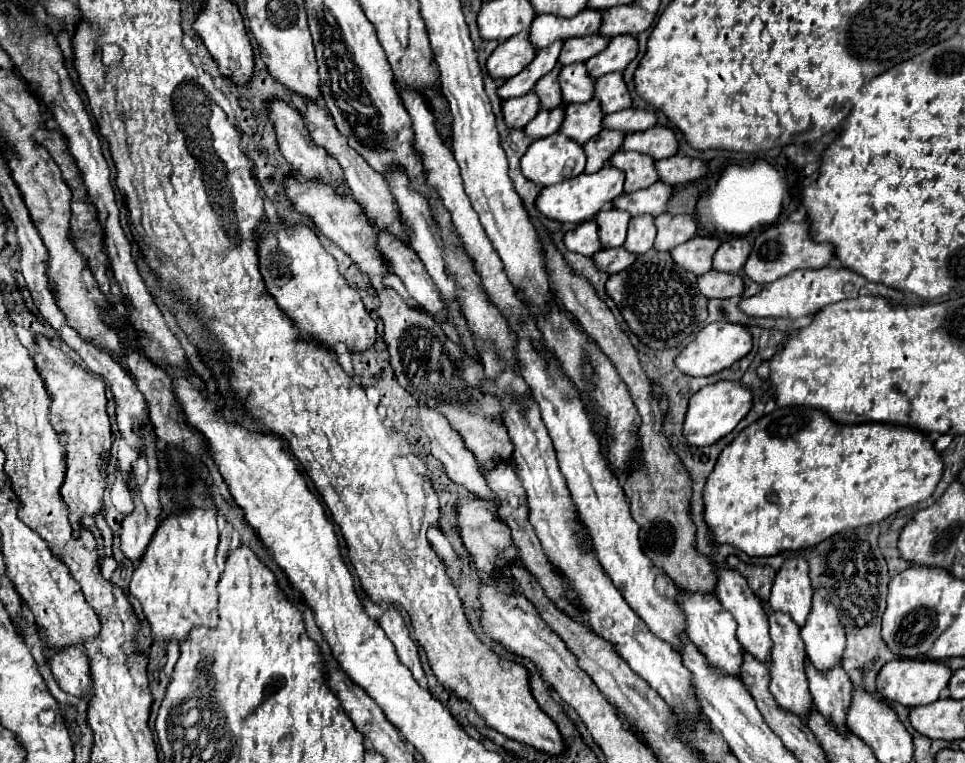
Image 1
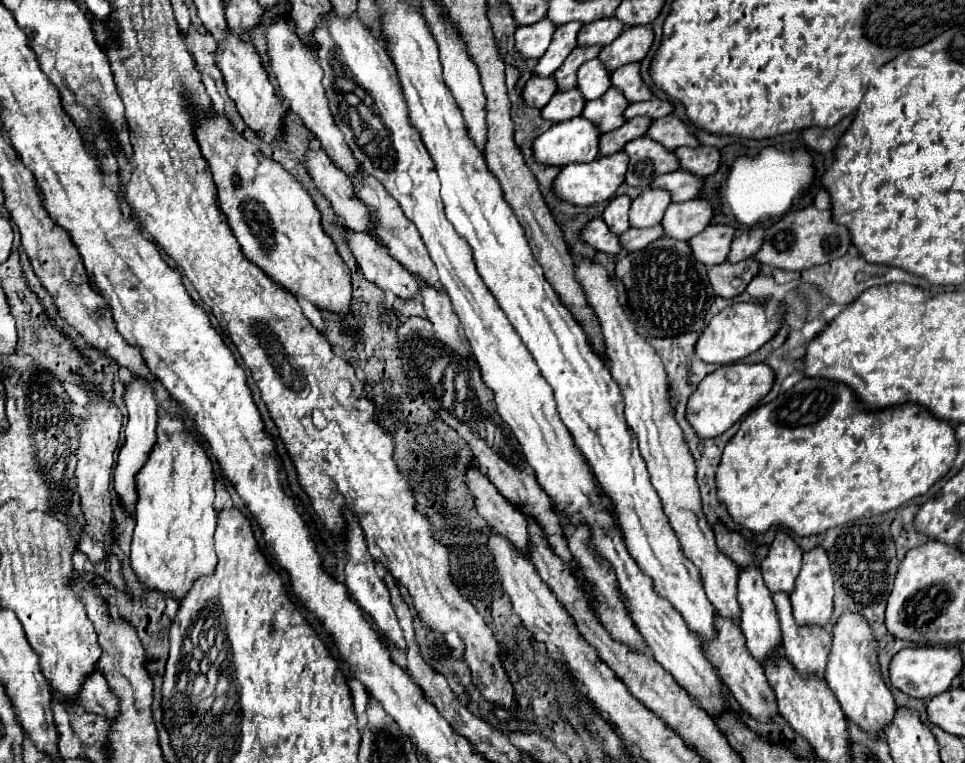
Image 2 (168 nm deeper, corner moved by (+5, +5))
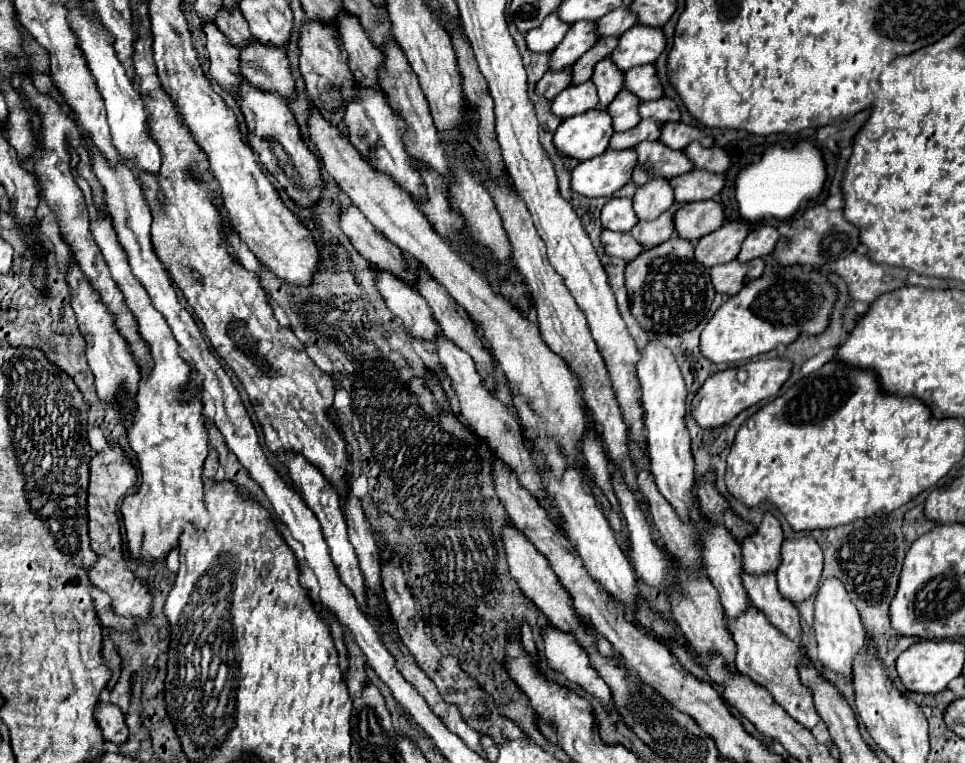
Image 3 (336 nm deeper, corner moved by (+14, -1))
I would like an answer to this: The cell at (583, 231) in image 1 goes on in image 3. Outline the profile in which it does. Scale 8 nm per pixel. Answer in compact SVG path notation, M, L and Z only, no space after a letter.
M601 231L601 243L605 247L605 253L611 257L619 257L625 261L635 259L645 247L639 245L629 233L613 233L613 231Z

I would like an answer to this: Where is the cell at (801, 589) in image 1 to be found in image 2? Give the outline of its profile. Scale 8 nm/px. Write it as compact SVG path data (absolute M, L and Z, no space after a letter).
M778 531L774 541L770 543L768 555L760 563L766 587L770 591L790 593L790 589L794 589L794 577L798 575L800 565L802 565L802 549L788 533Z

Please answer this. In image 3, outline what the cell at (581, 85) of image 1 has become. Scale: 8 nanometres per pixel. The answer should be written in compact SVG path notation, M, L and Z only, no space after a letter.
M603 59L595 65L591 81L597 87L599 107L607 107L615 99L615 95L623 89L621 71L617 71L617 67L609 59Z

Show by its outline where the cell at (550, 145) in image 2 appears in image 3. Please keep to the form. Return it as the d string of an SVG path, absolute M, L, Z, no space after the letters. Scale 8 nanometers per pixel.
M591 109L565 119L553 135L553 145L563 157L587 161L607 149L611 135L611 117L601 109Z

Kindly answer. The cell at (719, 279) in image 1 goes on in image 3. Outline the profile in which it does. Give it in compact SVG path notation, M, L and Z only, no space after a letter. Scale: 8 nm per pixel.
M753 259L749 263L727 263L727 265L717 265L711 269L711 283L717 293L725 293L729 297L737 295L747 281L759 279L763 273L763 261Z

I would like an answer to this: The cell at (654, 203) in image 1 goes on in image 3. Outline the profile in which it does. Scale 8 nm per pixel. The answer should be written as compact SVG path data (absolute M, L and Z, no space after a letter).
M693 169L685 175L669 179L673 191L675 191L675 201L677 203L689 203L689 201L705 201L715 197L723 185L725 185L725 175L715 175L707 171Z

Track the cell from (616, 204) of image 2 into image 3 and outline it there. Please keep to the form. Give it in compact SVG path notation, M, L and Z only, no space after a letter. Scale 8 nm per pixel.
M611 199L601 209L601 223L605 229L611 231L631 231L631 227L637 223L637 217L633 213L631 199Z

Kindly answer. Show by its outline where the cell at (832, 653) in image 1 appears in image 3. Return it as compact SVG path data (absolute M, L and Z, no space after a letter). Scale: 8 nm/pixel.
M785 539L783 561L775 573L779 591L785 599L799 605L817 593L823 573L823 553L815 539Z

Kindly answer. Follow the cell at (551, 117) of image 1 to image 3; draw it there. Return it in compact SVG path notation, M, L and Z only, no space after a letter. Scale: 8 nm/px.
M587 81L581 85L569 85L565 91L561 91L551 101L551 111L553 111L553 115L567 119L573 115L581 115L583 111L597 109L597 105L599 105L597 89L591 81Z

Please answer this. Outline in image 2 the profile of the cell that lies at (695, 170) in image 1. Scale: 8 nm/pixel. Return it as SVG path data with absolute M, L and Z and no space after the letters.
M682 147L674 151L680 159L682 169L690 169L690 173L696 175L712 175L718 171L720 165L720 151L716 147Z

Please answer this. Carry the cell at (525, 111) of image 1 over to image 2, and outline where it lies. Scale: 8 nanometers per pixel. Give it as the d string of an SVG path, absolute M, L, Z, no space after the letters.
M532 77L526 83L522 97L528 105L538 105L542 109L550 101L550 97L556 93L556 89L558 89L558 85L556 85L554 77Z

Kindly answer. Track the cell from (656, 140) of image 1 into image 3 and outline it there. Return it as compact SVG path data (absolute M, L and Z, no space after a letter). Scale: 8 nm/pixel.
M679 121L677 123L663 123L659 141L663 145L667 145L669 149L683 149L691 141L699 141L703 147L711 147L713 145L713 139L707 137L703 131L699 131L697 127L679 123Z

